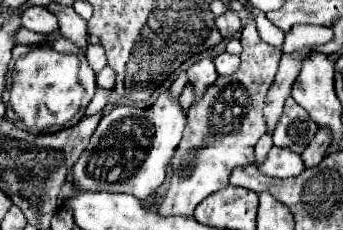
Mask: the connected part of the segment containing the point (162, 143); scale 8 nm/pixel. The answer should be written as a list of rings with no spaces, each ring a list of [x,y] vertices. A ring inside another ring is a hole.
[[[165,89],[147,109],[119,105],[99,121],[87,149],[73,167],[73,183],[87,191],[131,193],[137,199],[147,199],[163,183],[183,129],[185,111],[179,99],[173,99],[169,89]],[[127,119],[143,119],[145,123],[127,123]]]

